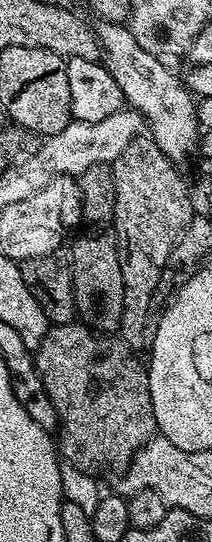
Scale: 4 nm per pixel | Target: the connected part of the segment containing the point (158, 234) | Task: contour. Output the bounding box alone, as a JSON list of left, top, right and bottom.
[112,136,194,352]

